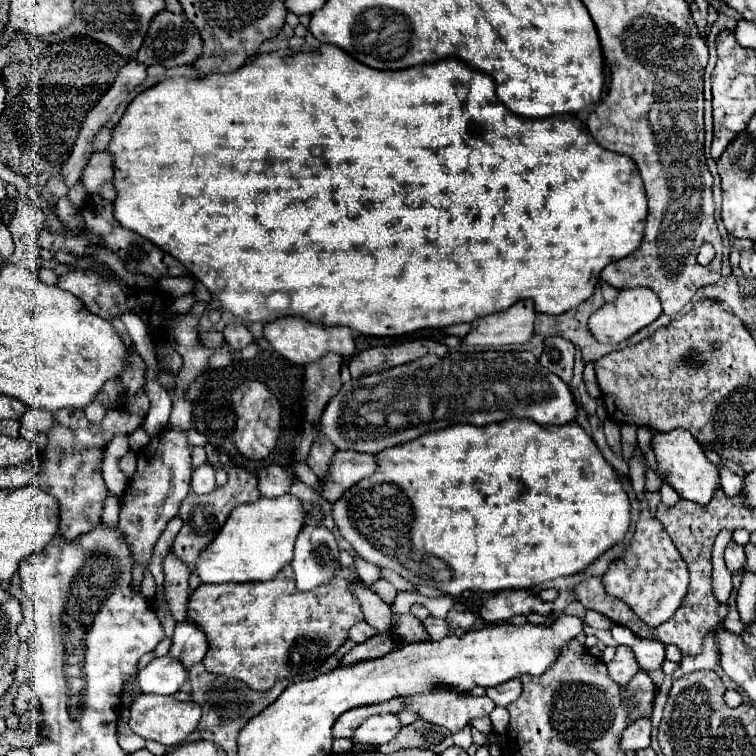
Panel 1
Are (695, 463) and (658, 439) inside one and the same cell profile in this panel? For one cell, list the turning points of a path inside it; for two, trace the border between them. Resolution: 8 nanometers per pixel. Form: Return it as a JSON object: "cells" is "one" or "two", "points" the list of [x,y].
{"cells":"one","points":[[682,459]]}

